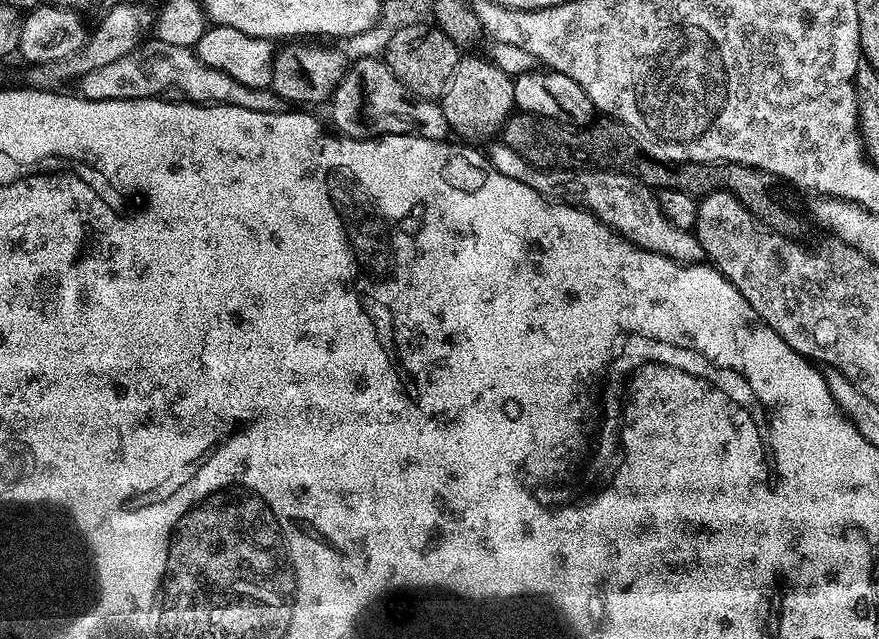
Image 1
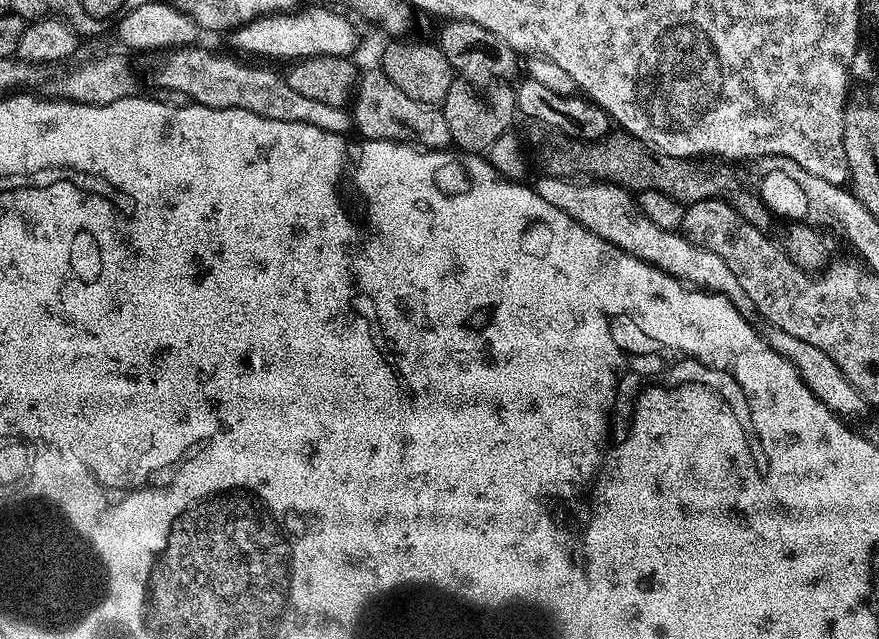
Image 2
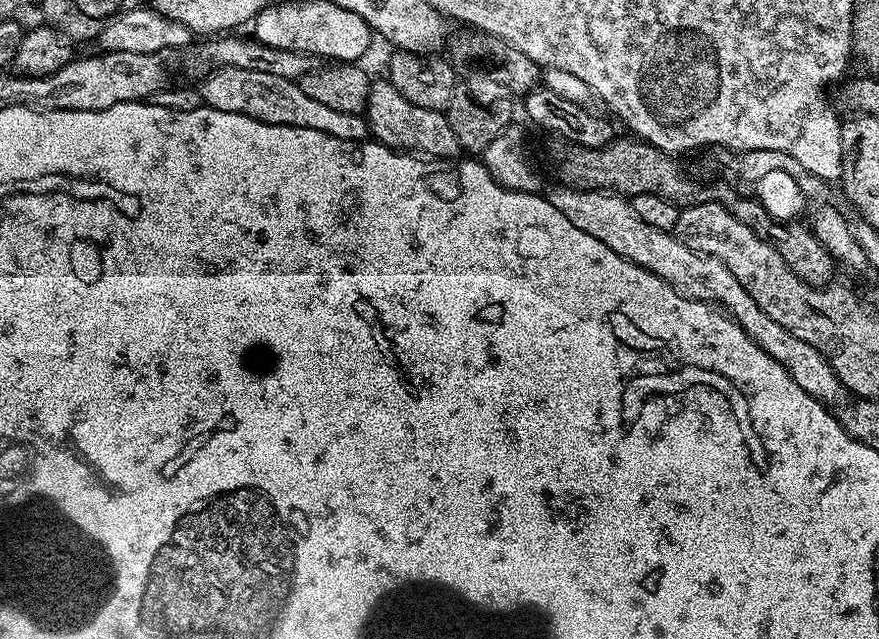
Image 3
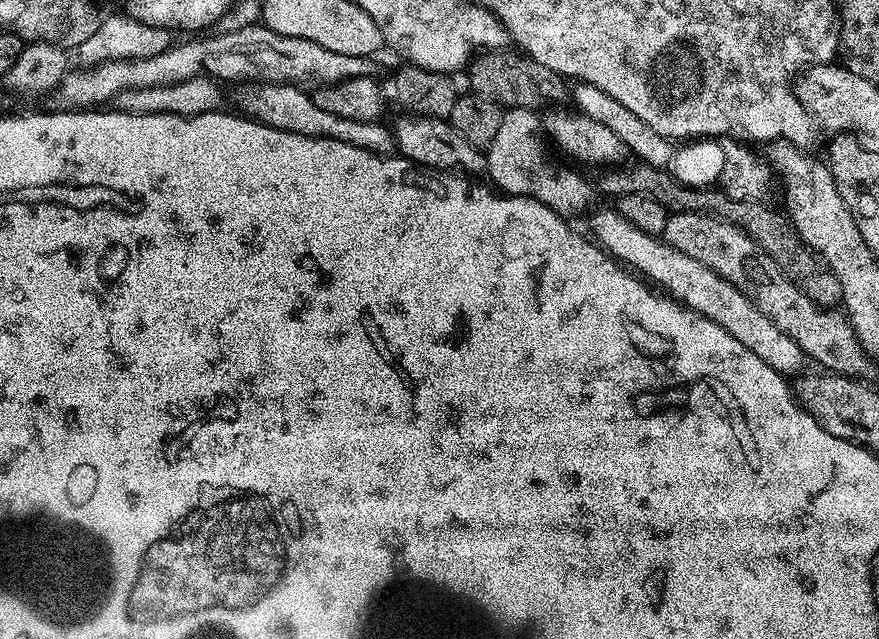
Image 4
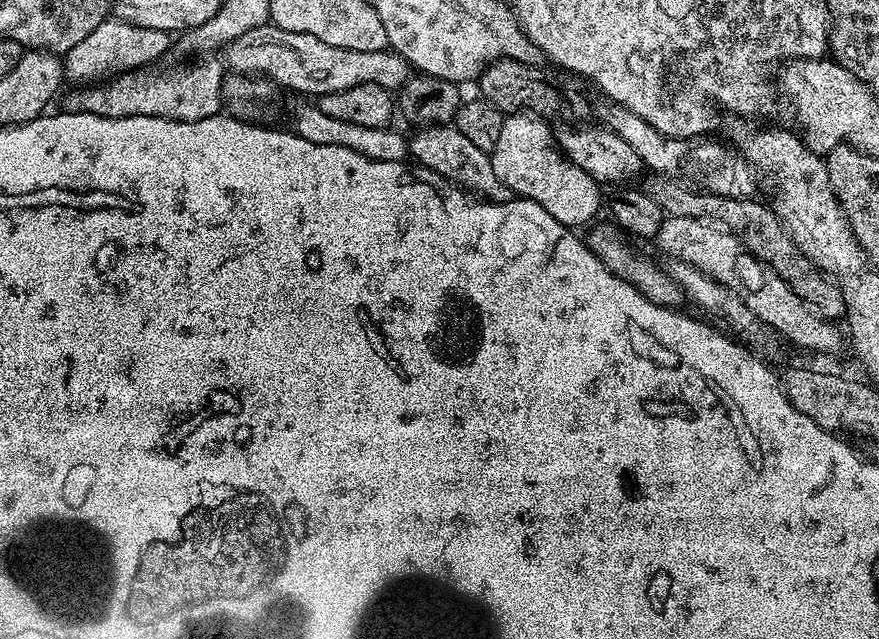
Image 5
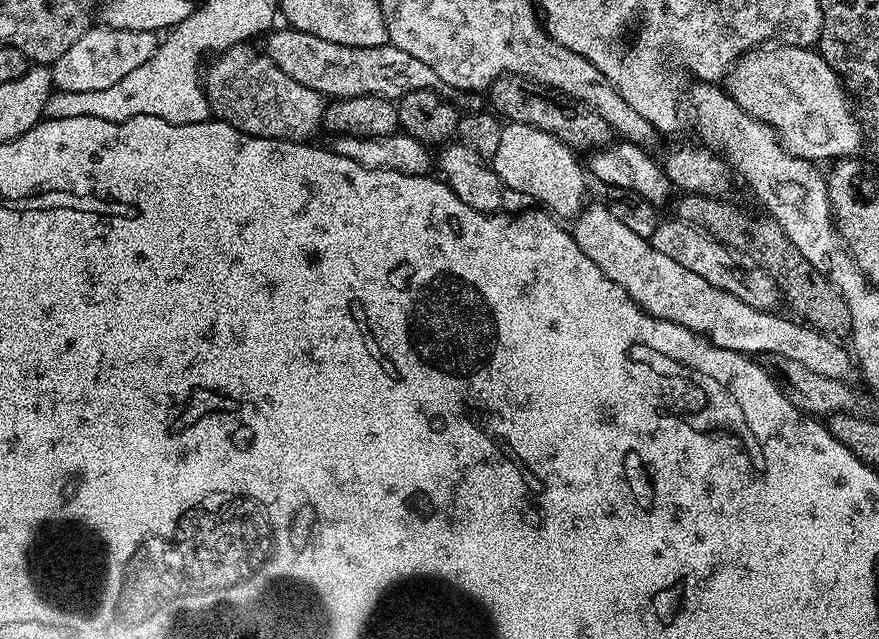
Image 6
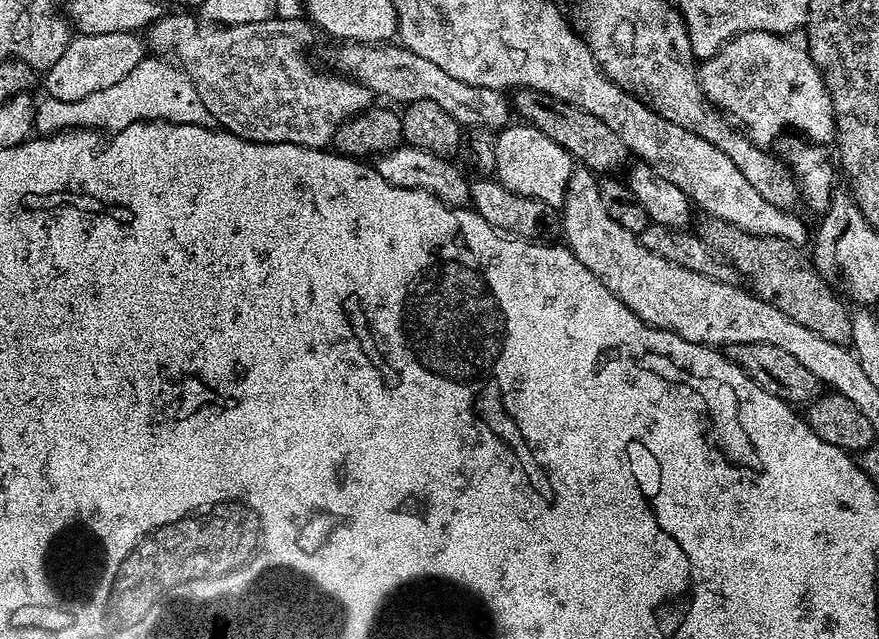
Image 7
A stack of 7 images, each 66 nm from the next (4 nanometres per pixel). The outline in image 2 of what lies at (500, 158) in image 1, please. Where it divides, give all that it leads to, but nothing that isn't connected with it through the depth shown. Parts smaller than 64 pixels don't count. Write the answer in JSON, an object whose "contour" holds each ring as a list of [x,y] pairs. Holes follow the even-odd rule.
{"contour":[[[537,175],[534,181],[536,192],[550,206],[570,214],[576,222],[600,238],[606,238],[614,246],[634,254],[647,264],[653,264],[656,268],[683,280],[690,286],[697,286],[702,290],[717,292],[726,297],[742,315],[751,317],[754,309],[752,303],[746,298],[746,290],[742,290],[742,282],[734,278],[730,266],[718,258],[718,254],[710,254],[702,246],[690,242],[687,236],[680,232],[662,230],[662,226],[656,226],[650,222],[650,218],[640,208],[640,201],[629,189],[623,188],[621,184],[606,180],[589,179],[581,182],[576,178],[565,178],[562,176]]]}

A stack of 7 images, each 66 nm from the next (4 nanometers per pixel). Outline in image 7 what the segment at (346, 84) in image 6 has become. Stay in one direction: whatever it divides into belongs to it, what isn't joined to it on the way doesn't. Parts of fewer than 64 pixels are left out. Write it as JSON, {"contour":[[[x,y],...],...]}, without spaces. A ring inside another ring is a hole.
{"contour":[[[340,42],[332,47],[336,48],[328,52],[327,67],[333,73],[355,80],[364,88],[370,89],[377,97],[385,96],[388,100],[397,100],[397,105],[400,106],[413,104],[416,100],[438,102],[438,106],[442,106],[442,110],[446,110],[450,118],[454,118],[468,130],[473,128],[499,130],[507,128],[510,123],[508,117],[510,102],[501,89],[470,86],[466,82],[458,82],[456,78],[450,78],[450,74],[446,74],[444,70],[438,70],[434,62],[418,58],[418,54],[414,54],[409,48],[397,46],[392,42],[383,44]]]}

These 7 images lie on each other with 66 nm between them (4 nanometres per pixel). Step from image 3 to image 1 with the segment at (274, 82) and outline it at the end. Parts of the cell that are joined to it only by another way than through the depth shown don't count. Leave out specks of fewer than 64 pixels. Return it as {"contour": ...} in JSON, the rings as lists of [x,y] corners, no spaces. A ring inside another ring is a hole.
{"contour":[[[155,38],[145,39],[137,44],[130,54],[110,62],[99,70],[90,70],[82,78],[82,95],[86,100],[151,100],[159,97],[167,88],[181,92],[181,97],[198,104],[229,104],[242,106],[246,110],[278,112],[282,108],[282,98],[271,87],[255,88],[243,85],[230,74],[207,65],[199,59],[193,49],[174,46]]]}

